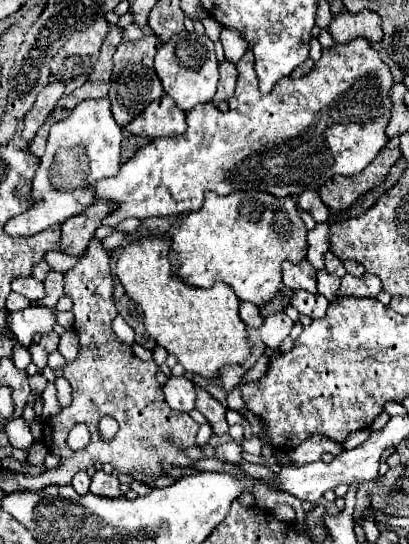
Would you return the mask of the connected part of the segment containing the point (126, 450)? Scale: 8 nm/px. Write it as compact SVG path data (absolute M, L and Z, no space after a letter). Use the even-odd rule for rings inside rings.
M91 240L81 260L65 272L65 294L73 300L75 322L73 328L79 336L79 354L63 368L63 376L73 388L73 404L63 408L57 416L43 422L43 442L53 454L63 456L63 464L55 470L47 470L33 478L17 478L17 490L41 490L51 484L71 484L73 476L95 464L111 464L121 474L133 474L139 482L161 476L159 462L171 462L177 466L191 466L191 458L183 454L183 448L195 446L199 424L189 414L175 412L165 404L161 386L157 382L157 364L145 362L133 354L133 350L119 342L111 330L111 322L117 316L113 304L113 278L109 270L111 252L103 248L101 240ZM113 416L119 422L119 432L113 438L103 438L99 432L99 420ZM85 422L91 440L81 450L67 446L69 430Z

